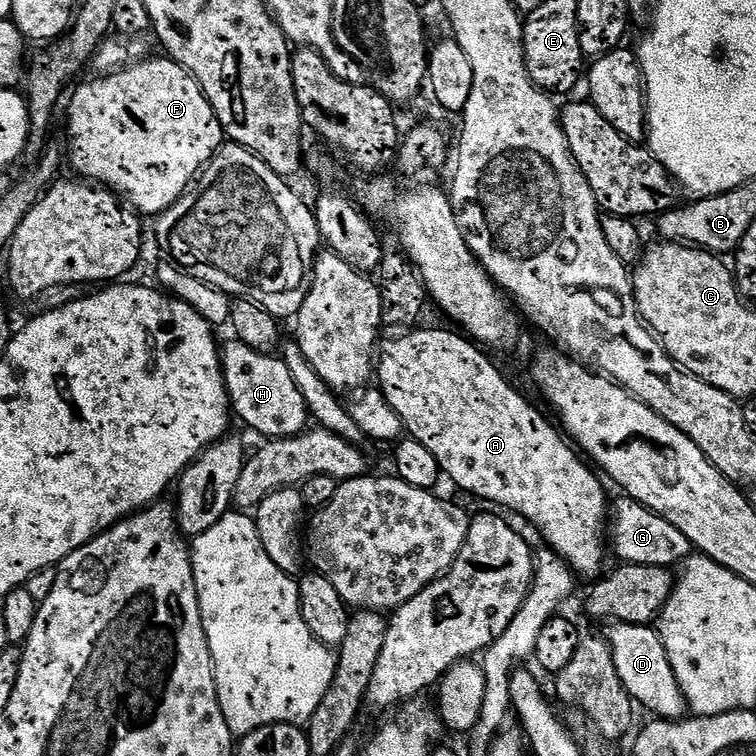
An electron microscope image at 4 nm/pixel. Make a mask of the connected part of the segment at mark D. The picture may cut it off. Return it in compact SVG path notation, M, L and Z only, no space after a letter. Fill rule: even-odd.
M616 624L606 632L608 645L614 654L614 666L618 670L618 678L622 678L622 686L631 694L633 701L640 704L653 717L662 720L679 720L689 711L688 699L680 689L678 678L670 666L670 658L666 654L664 644L660 641L659 631L647 624Z

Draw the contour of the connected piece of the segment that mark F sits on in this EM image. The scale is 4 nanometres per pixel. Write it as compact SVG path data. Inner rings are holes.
M171 58L163 59L133 63L118 72L96 78L100 80L82 85L68 104L66 160L69 165L72 163L76 171L73 173L115 192L121 198L127 200L128 196L127 203L144 218L166 211L171 204L179 205L180 195L189 191L188 183L226 140L224 128L198 82L184 65Z

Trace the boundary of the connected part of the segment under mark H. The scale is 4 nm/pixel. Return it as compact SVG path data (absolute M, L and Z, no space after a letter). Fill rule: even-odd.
M229 340L228 345L220 348L220 366L224 370L224 385L228 387L231 411L240 415L246 427L264 436L291 438L301 435L309 427L310 413L302 398L302 390L294 386L294 378L284 359L254 350L241 340Z

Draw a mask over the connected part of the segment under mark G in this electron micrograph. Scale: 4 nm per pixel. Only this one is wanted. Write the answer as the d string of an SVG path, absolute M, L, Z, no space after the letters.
M620 498L620 501L615 501L614 507L610 512L610 548L617 552L618 555L621 556L621 561L624 564L641 564L642 566L658 566L659 568L671 569L673 567L672 564L679 565L681 562L688 559L689 556L693 555L694 549L692 544L686 538L686 534L682 534L682 530L678 530L678 526L670 526L670 522L666 522L666 518L662 518L658 514L654 514L651 512L649 508L646 506L642 506L636 500L630 500L627 498Z

